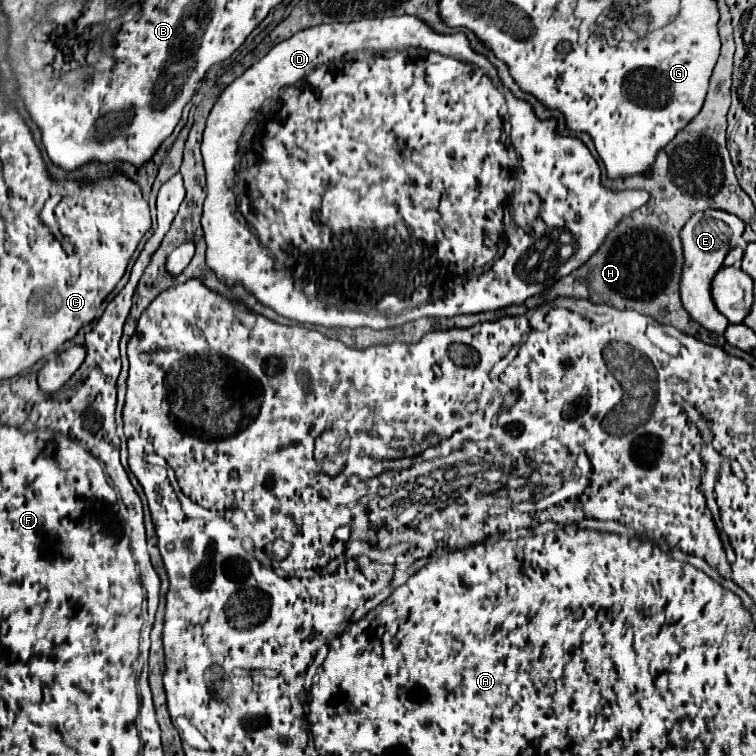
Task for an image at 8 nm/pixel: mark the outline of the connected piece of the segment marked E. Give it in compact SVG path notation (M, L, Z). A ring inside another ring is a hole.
M703 210L703 212L695 212L687 224L681 228L681 244L683 244L683 274L681 274L681 284L679 284L679 292L681 292L681 302L683 308L689 312L689 316L699 322L703 328L707 328L709 332L715 334L723 334L727 328L727 318L715 308L713 298L711 298L711 280L715 276L715 272L723 266L723 258L725 254L737 246L737 240L741 238L745 230L745 224L723 210Z

